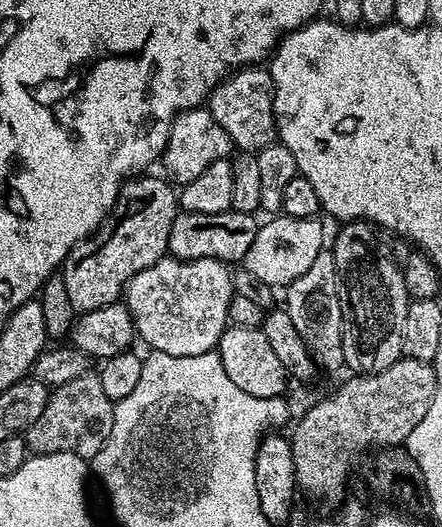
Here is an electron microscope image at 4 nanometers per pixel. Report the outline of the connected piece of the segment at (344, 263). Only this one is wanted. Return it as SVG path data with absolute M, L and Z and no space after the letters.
M348 221L343 224L344 227L336 235L336 240L331 240L330 250L336 259L337 273L342 277L342 290L340 293L341 301L341 317L342 317L342 349L344 350L344 362L348 367L352 366L353 372L363 373L366 375L378 374L382 370L389 369L395 362L402 358L402 325L406 322L406 309L410 302L410 296L406 285L404 284L404 273L399 267L395 267L389 259L382 257L379 251L376 250L377 236L372 235L373 228L364 221Z

